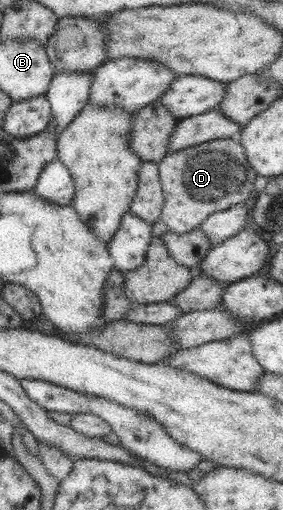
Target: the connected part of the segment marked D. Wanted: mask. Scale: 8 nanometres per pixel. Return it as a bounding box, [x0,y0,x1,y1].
[158,138,257,233]

